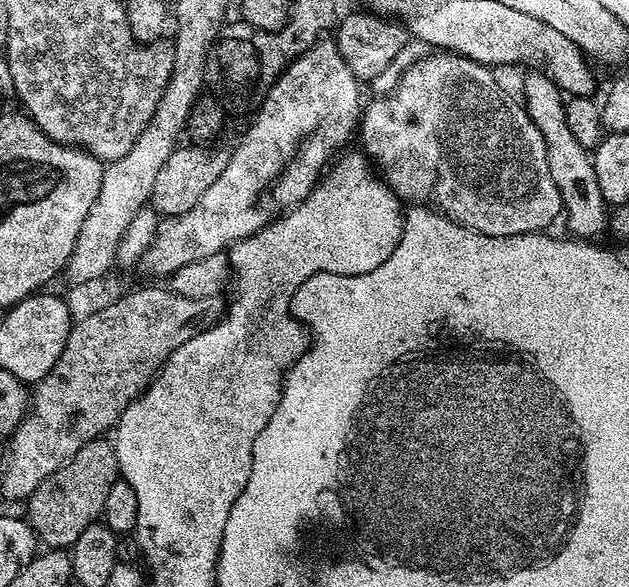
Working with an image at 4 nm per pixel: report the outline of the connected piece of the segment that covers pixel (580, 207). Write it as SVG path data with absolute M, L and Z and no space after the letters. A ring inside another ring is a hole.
M547 74L526 77L523 110L545 143L551 181L555 181L555 189L559 189L561 194L563 219L564 222L569 222L570 229L574 231L572 234L581 241L593 241L596 240L596 235L606 234L610 212L607 210L603 193L600 192L590 152L583 145L579 145L575 137L571 137L565 120L563 94Z

